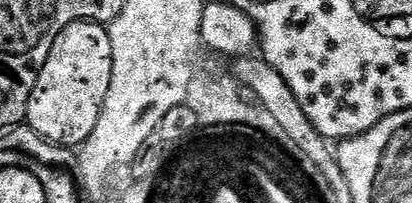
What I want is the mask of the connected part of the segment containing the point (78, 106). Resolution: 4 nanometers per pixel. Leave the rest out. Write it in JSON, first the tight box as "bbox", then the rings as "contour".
{"bbox":[26,22,112,148],"contour":[[[74,22],[64,28],[60,36],[56,36],[56,44],[52,44],[52,52],[48,52],[48,60],[28,100],[26,122],[50,143],[71,148],[81,147],[88,136],[92,136],[96,120],[100,120],[102,105],[108,96],[108,84],[112,84],[112,40],[109,29],[97,22]]]}

